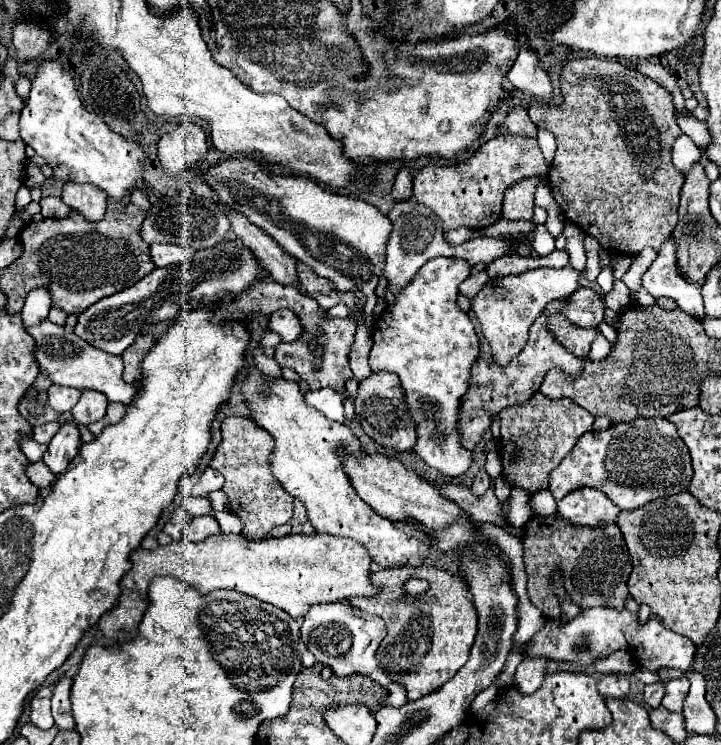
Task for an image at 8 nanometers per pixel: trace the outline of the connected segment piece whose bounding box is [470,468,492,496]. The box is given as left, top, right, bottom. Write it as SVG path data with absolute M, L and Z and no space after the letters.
M482 468L478 474L476 474L476 478L474 478L474 482L472 482L472 486L470 486L470 490L476 494L476 496L482 496L488 488L492 486L492 482L490 482L490 476L488 476L488 472Z

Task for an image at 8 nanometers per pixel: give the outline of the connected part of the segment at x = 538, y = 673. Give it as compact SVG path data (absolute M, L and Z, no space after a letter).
M525 657L518 666L513 685L524 695L534 693L542 684L549 663L546 657Z

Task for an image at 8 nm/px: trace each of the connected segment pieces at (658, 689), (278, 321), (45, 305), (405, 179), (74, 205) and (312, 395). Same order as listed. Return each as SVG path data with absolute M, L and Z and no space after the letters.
M650 684L644 688L644 702L650 708L658 708L664 698L664 684Z
M276 310L270 316L270 330L278 332L284 342L294 342L302 336L300 318L292 310Z
M44 288L40 290L32 290L28 296L26 296L26 302L24 302L24 308L20 312L22 316L22 322L24 326L34 326L34 324L40 324L42 318L48 316L50 312L50 294L46 294Z
M402 168L396 176L396 182L394 182L394 188L392 188L392 196L396 202L404 202L404 200L410 200L412 196L412 180L410 180L410 172L406 168Z
M66 184L62 190L62 202L92 222L100 222L106 212L102 192L98 192L98 188L86 188L82 184Z
M322 388L314 392L306 392L306 404L322 412L326 418L334 420L334 390L332 388Z

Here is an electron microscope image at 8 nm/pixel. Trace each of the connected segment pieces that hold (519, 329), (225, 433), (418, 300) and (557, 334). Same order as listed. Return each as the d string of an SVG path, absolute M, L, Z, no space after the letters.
M572 266L564 268L536 268L528 270L524 274L516 276L504 276L504 278L492 278L484 284L484 288L478 292L478 296L472 302L472 310L476 318L480 320L482 334L488 340L490 356L494 364L508 366L510 360L522 352L526 340L528 340L528 328L534 324L534 320L544 312L546 304L556 298L566 298L574 294L580 286L582 272L574 270Z
M230 416L222 422L222 444L216 450L216 456L212 458L210 466L214 470L218 470L226 482L224 482L224 492L230 498L230 508L240 516L240 520L244 522L244 534L250 540L260 540L260 538L268 538L270 530L284 524L290 516L292 516L292 496L286 494L286 490L280 486L280 482L274 478L272 470L270 470L270 454L274 452L274 438L270 432L262 432L262 428L250 420L250 418L242 418L242 416Z
M434 258L426 268L422 266L414 280L396 296L396 302L388 306L380 320L384 326L374 328L372 340L374 346L370 350L370 368L374 372L394 372L398 374L404 394L408 398L410 412L414 414L414 422L418 426L418 444L414 452L434 470L446 476L462 476L470 464L474 462L474 452L464 450L460 446L460 436L456 432L456 412L460 404L460 396L468 390L470 380L470 366L478 358L478 336L466 312L458 310L452 304L452 290L458 288L470 276L470 264L462 258Z
M558 314L558 316L550 316L546 328L554 334L554 338L566 348L570 350L574 356L578 358L586 358L592 340L596 338L596 330L588 330L588 328L580 328L576 324L572 324L566 316Z

